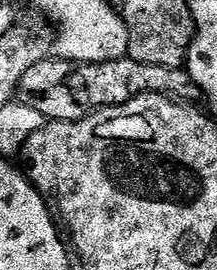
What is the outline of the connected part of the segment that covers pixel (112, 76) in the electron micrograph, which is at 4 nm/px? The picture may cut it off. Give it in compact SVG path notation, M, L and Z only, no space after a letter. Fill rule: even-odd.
M48 57L25 73L17 92L18 102L41 113L44 120L72 123L89 117L102 107L125 105L138 95L168 95L180 101L195 101L201 92L183 67L145 65L130 57L104 63L70 63L68 59Z

